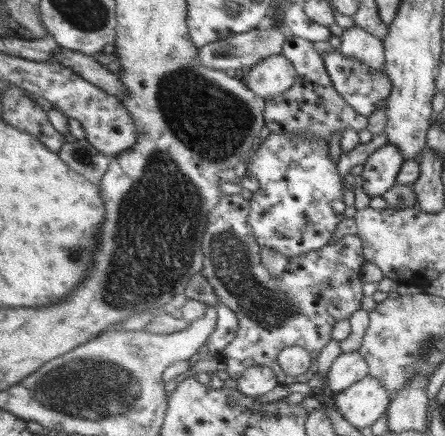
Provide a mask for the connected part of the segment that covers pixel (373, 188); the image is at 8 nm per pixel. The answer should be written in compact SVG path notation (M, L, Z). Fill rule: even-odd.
M384 144L368 155L366 162L362 165L362 190L368 198L381 196L396 184L396 174L404 158L392 144Z

